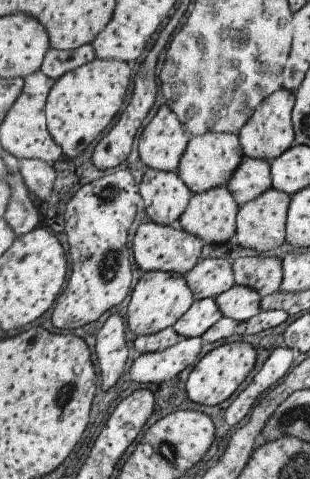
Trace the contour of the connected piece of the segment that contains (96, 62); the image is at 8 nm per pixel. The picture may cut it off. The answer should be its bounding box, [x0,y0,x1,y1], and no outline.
[45,58,132,158]

